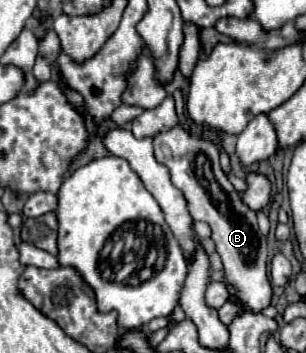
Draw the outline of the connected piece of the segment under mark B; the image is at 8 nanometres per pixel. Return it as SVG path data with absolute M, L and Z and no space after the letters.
M175 125L173 129L157 133L153 137L153 145L155 145L157 161L163 163L169 169L173 185L183 191L183 195L189 203L189 211L191 211L193 219L195 221L205 221L213 229L213 241L217 243L217 251L223 259L225 277L237 289L237 297L247 307L251 307L253 311L261 311L263 307L267 307L271 303L271 283L269 283L269 277L267 277L267 241L265 241L263 233L257 227L255 211L249 209L243 203L243 197L235 191L235 187L229 183L227 175L223 173L223 169L219 165L219 151L215 149L215 145L211 141L193 139L181 125Z

